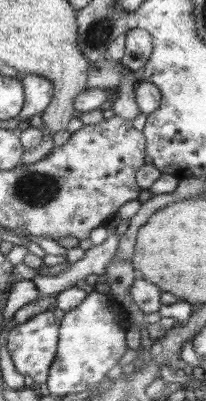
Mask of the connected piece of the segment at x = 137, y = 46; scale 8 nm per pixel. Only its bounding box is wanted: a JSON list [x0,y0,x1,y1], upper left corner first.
[121,25,153,71]

